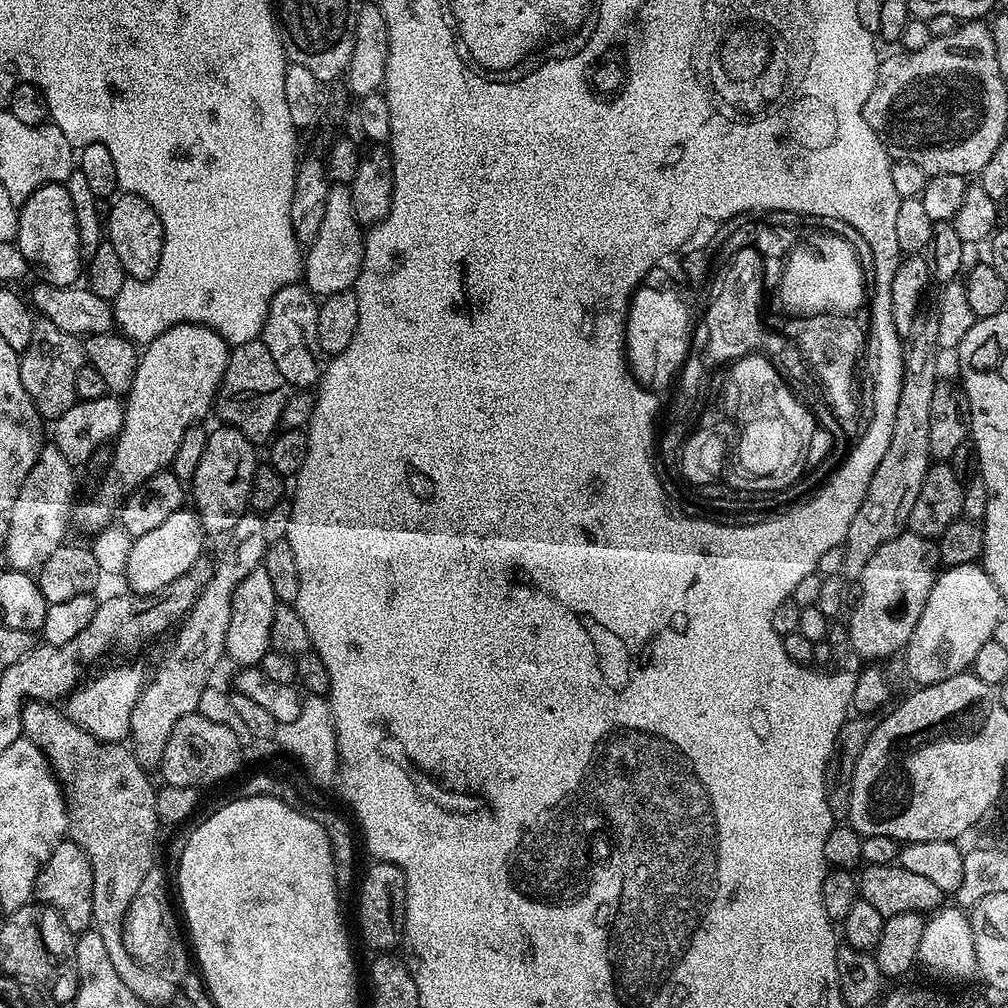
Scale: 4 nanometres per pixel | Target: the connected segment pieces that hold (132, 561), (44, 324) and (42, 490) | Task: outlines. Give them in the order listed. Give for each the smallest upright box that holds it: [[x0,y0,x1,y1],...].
[[123,510,205,598],[19,319,86,421],[4,446,76,573]]

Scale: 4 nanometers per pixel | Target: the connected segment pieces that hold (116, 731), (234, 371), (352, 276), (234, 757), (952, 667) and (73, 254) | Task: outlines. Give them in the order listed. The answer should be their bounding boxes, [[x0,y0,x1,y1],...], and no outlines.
[[66,664,146,742],[215,338,290,446],[302,183,364,298],[158,711,242,789],[906,563,1002,685],[15,184,82,288]]

